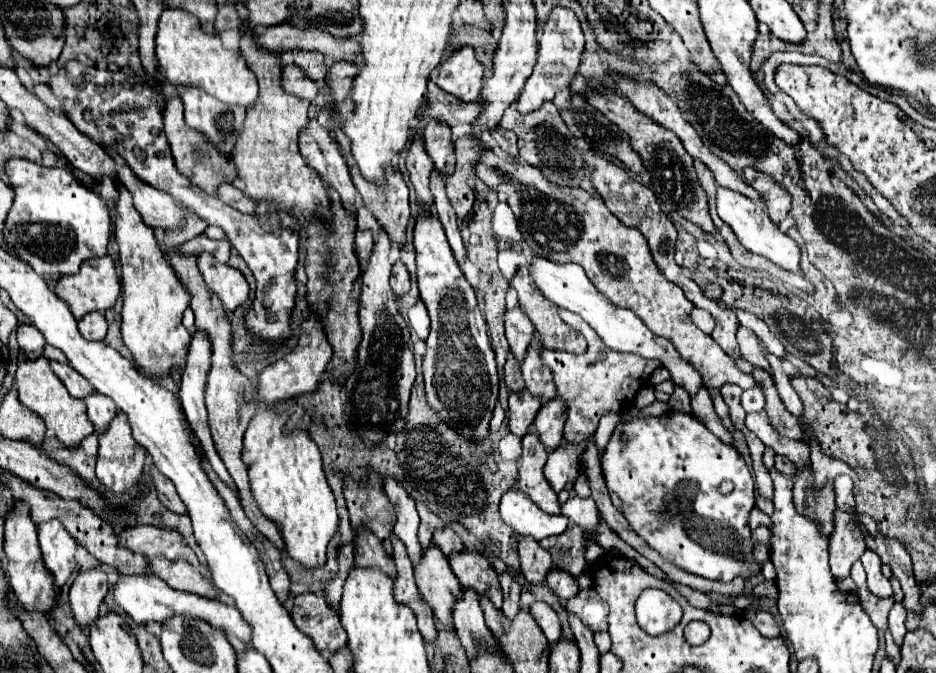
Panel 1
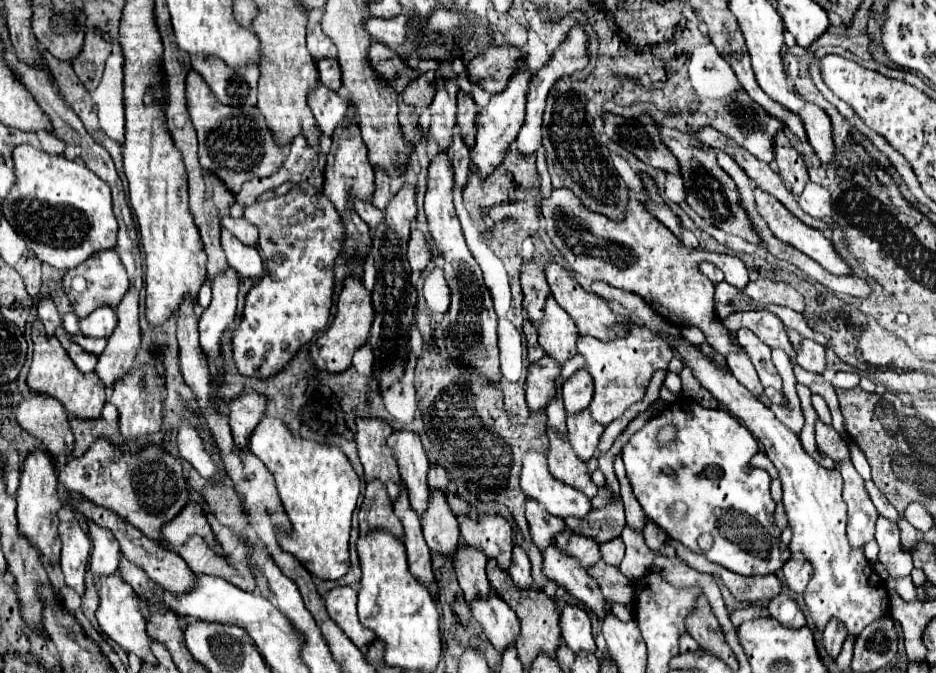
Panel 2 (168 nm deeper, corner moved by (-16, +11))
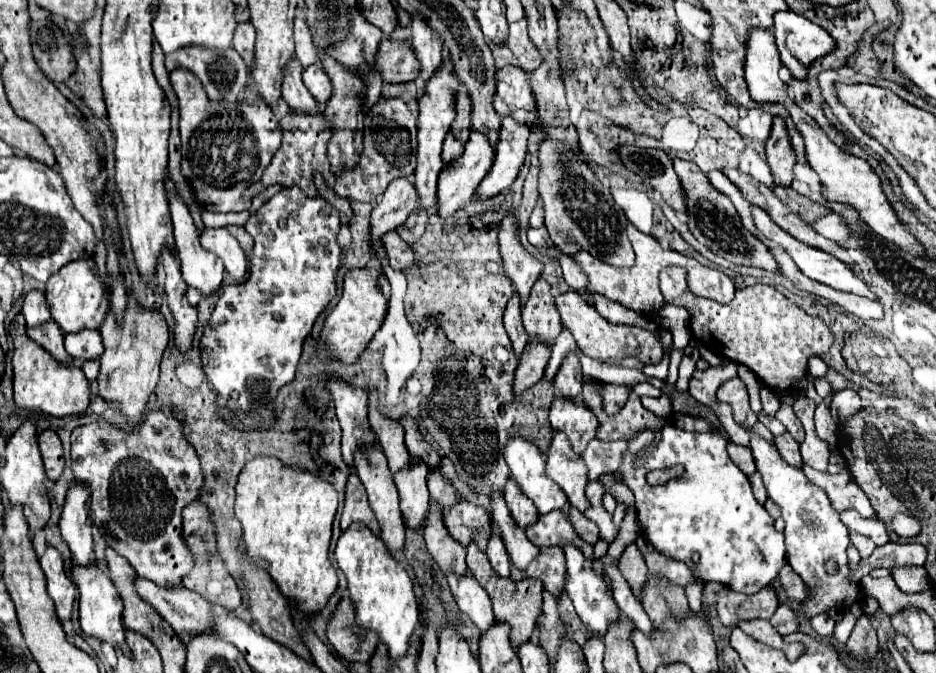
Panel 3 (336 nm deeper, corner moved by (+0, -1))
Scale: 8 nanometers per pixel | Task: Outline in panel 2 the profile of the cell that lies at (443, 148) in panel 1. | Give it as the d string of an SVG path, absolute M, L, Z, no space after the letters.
M458 92L458 114L456 114L456 126L460 136L464 138L466 146L474 146L474 136L476 136L476 114L478 108L474 100L466 92Z

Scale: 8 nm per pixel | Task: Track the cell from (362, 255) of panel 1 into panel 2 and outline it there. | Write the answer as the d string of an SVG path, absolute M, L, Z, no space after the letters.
M358 200L358 202L356 202L356 212L360 214L360 218L362 218L372 230L378 228L378 226L382 224L382 220L384 220L384 212L378 210L376 206L372 206L370 202Z

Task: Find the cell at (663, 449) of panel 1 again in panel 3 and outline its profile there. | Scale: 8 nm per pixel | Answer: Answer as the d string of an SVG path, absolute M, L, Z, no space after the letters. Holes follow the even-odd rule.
M668 424L660 430L660 442L654 444L654 450L646 454L644 466L636 464L636 454L644 452L646 446L654 442L654 432L642 432L638 434L630 444L628 452L624 454L620 472L624 478L624 484L634 492L636 498L636 514L638 522L642 524L646 538L666 556L686 562L690 568L694 568L702 580L706 582L722 582L730 586L736 592L752 594L768 586L774 578L778 578L782 566L786 564L786 548L784 548L784 534L774 528L774 518L764 510L762 504L756 502L750 480L746 474L740 472L740 468L730 460L726 452L728 440L720 436L718 432L686 432L680 430L674 424ZM680 464L684 468L682 476L668 480L660 486L648 486L646 474L650 470L666 470ZM698 552L700 562L692 564L690 554Z

